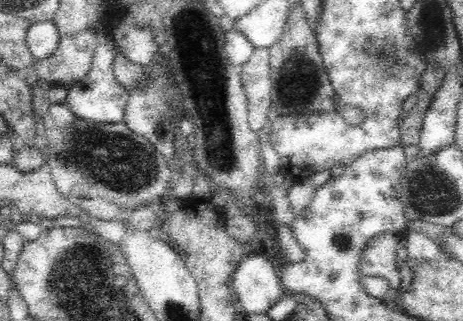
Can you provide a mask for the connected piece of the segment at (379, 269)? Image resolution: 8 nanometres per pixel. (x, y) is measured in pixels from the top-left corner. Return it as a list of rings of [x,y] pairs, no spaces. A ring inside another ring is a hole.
[[[381,233],[362,249],[358,271],[362,276],[384,277],[392,289],[400,291],[401,276],[396,266],[400,241],[395,233]]]

